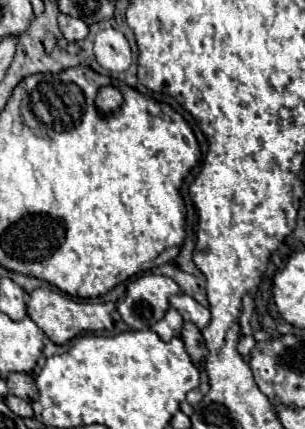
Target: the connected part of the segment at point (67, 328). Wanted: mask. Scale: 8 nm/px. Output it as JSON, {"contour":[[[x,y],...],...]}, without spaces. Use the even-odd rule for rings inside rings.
{"contour":[[[45,286],[35,288],[27,298],[27,314],[45,332],[45,336],[55,344],[65,344],[85,330],[89,332],[111,330],[113,328],[113,318],[111,318],[113,308],[115,308],[113,302],[79,302],[79,300],[73,300],[71,296],[65,296]]]}

